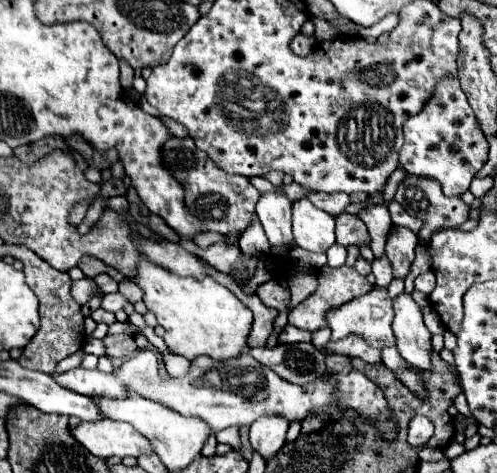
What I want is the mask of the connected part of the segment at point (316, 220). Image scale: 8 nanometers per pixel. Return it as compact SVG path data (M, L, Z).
M307 200L293 202L295 244L309 252L327 252L335 244L335 218Z

